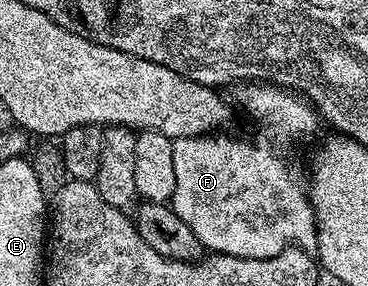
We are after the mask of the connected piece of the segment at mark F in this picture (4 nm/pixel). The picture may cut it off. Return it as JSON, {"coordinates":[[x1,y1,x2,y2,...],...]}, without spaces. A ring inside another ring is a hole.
{"coordinates":[[206,134,204,136,188,136,187,138,179,138,173,141,173,161,175,162,175,194,171,201,171,207,175,214,179,214,179,218,183,218,183,222,187,222,187,226,191,226,191,230,195,233,195,238,199,238,202,249,208,250,210,253,216,254,222,252,228,256,239,256,241,258,259,258,266,260,275,254,279,254,290,246,294,248,304,248,313,250,317,247,317,223,315,222,315,214,313,207,309,201,309,194,304,183,297,181,295,173,289,169,287,161,281,157,281,152,268,140,267,137,261,136,252,144,249,140,236,140,233,136,221,136,225,134]]}

